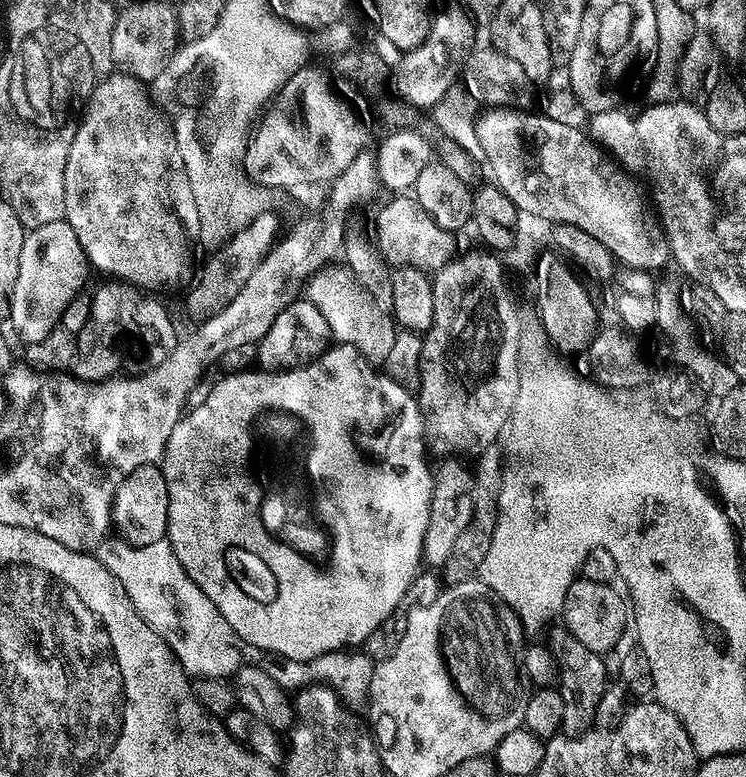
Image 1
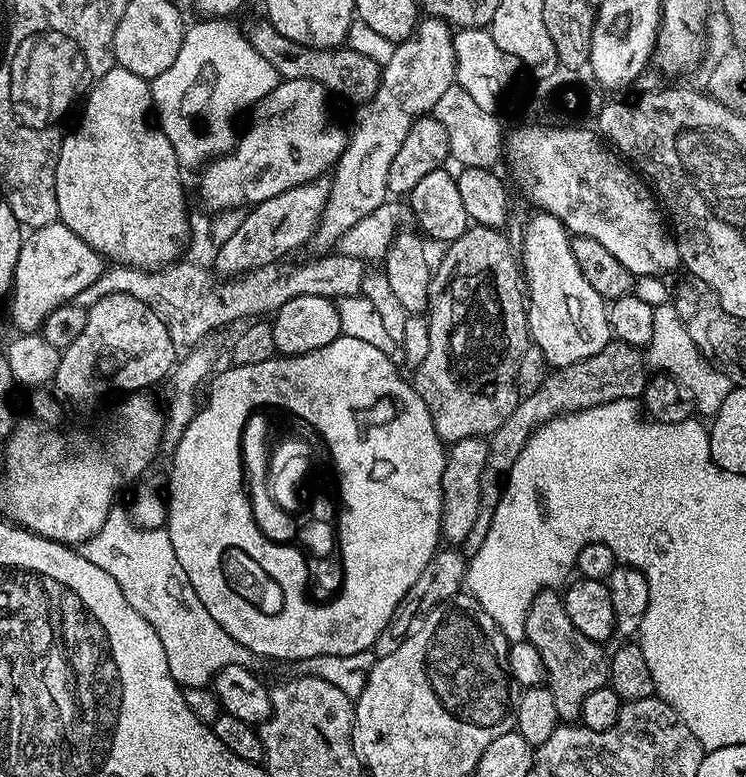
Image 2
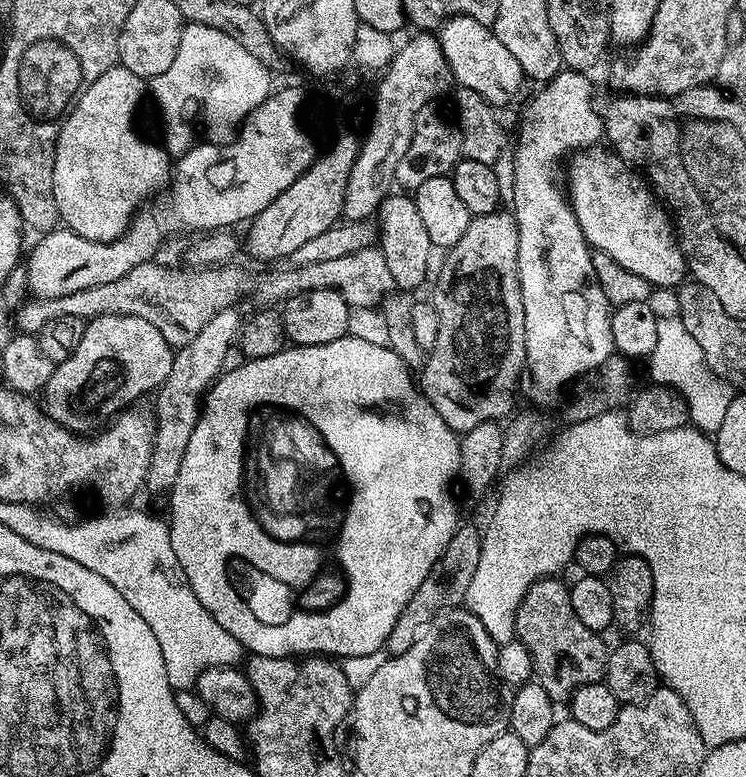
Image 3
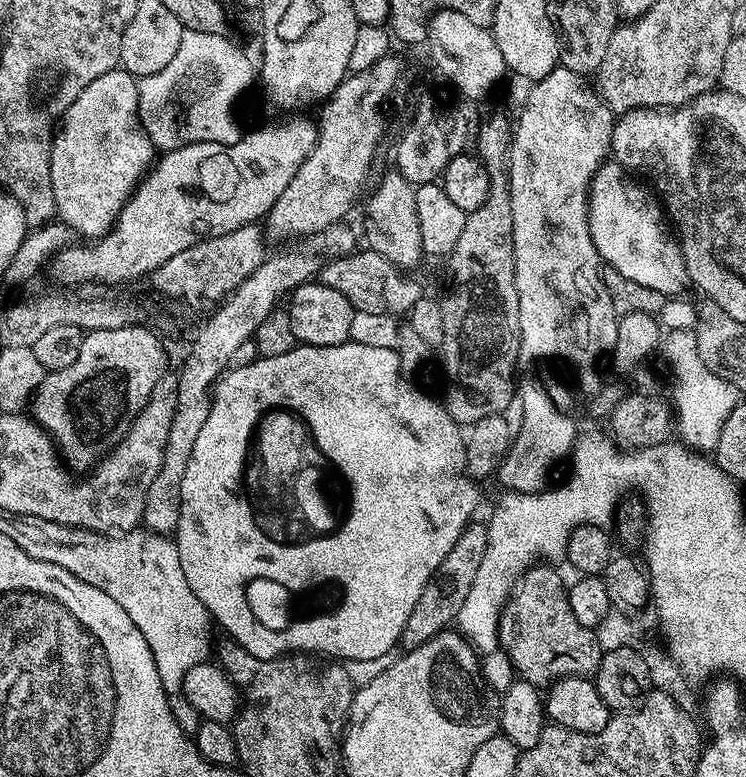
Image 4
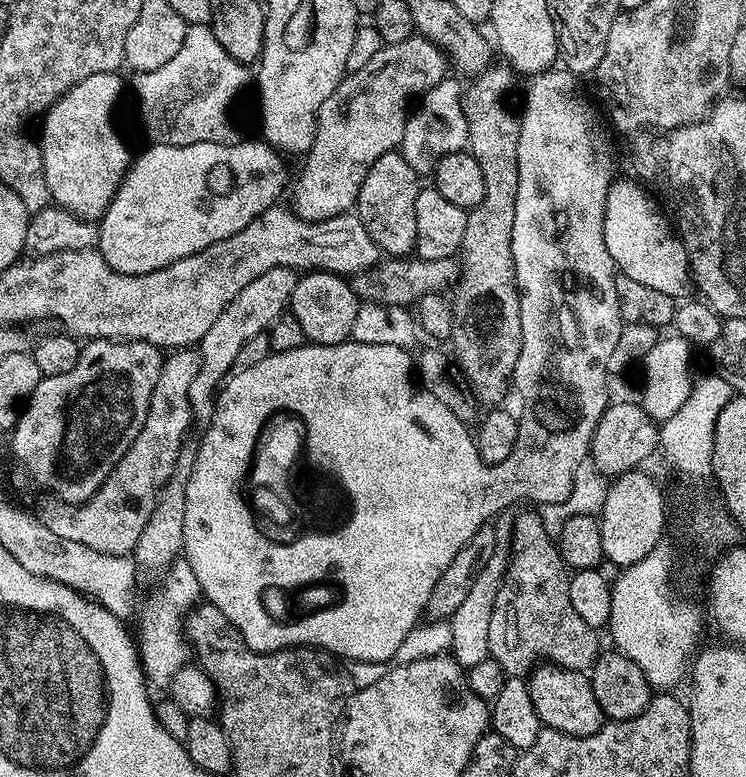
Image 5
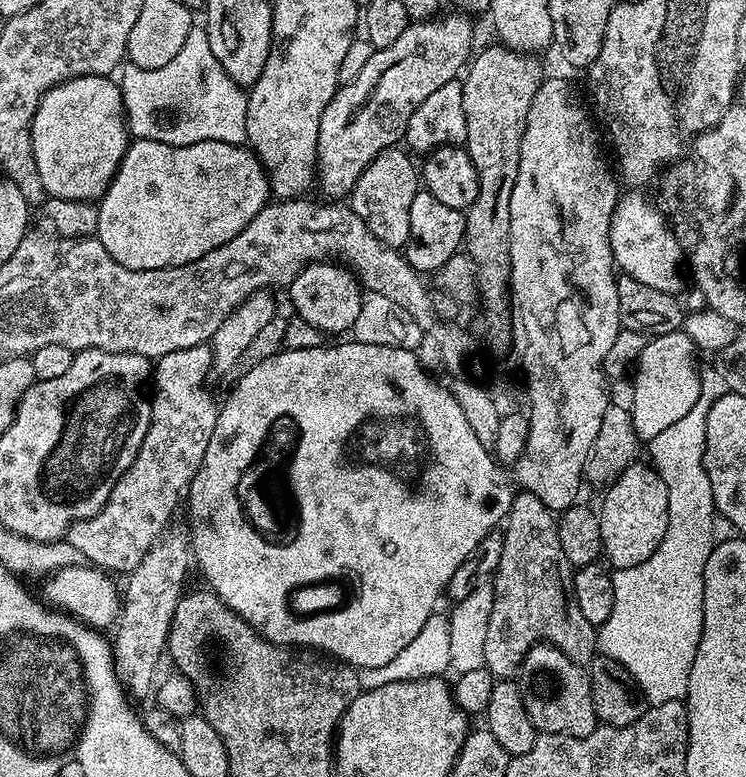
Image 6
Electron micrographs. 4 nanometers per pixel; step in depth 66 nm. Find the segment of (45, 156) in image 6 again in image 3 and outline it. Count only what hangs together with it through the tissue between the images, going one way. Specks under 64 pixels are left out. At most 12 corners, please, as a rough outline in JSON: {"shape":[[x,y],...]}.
{"shape":[[117,66],[63,117],[54,202],[109,244],[174,167],[132,115],[145,81]]}

